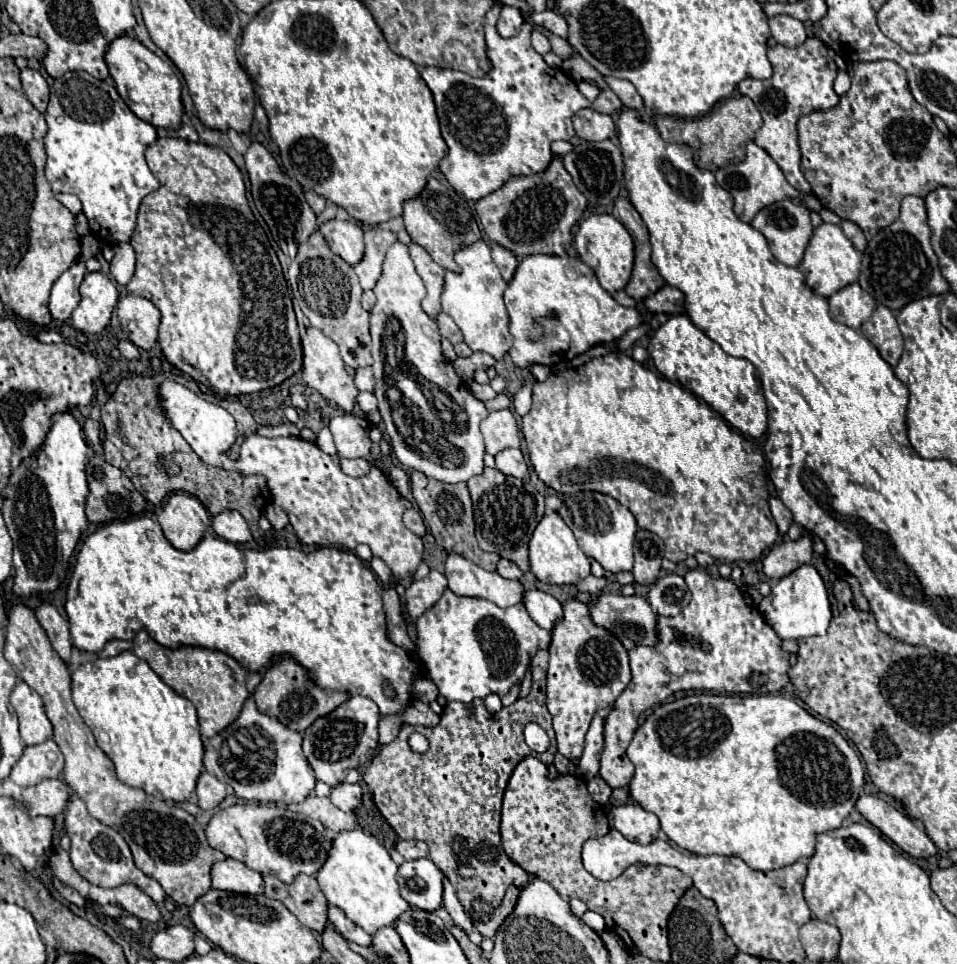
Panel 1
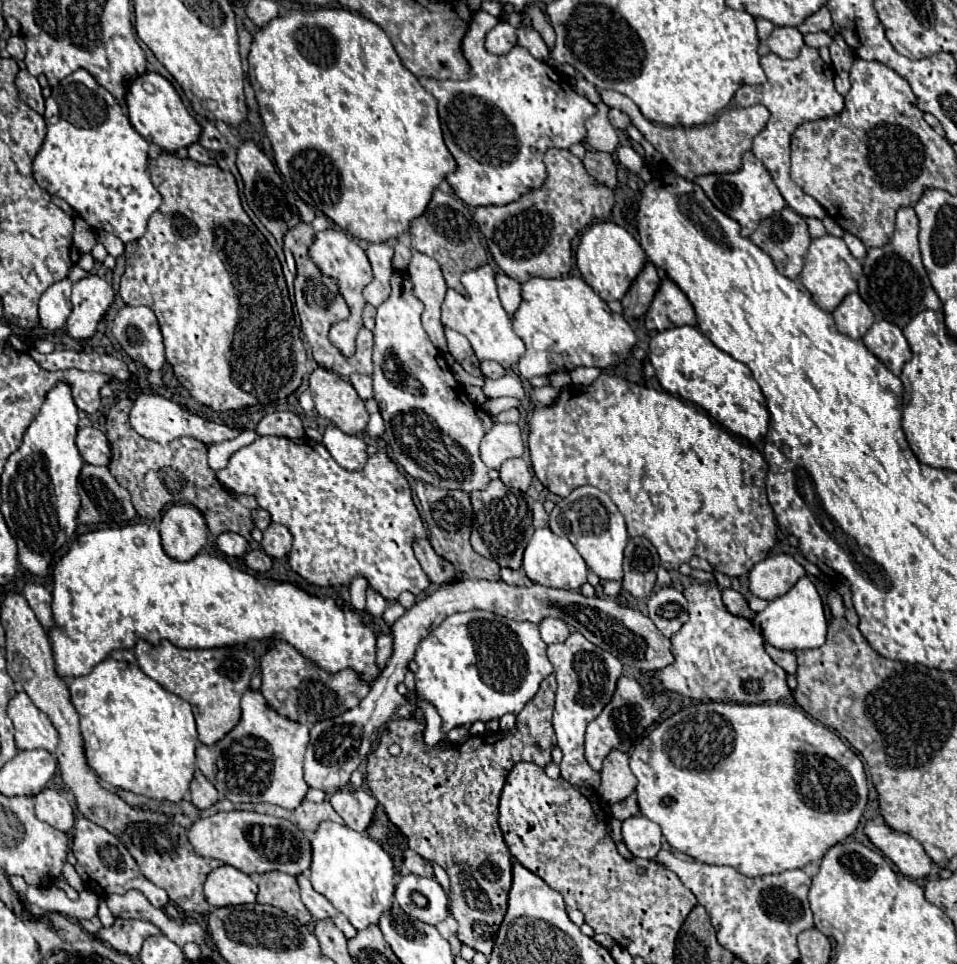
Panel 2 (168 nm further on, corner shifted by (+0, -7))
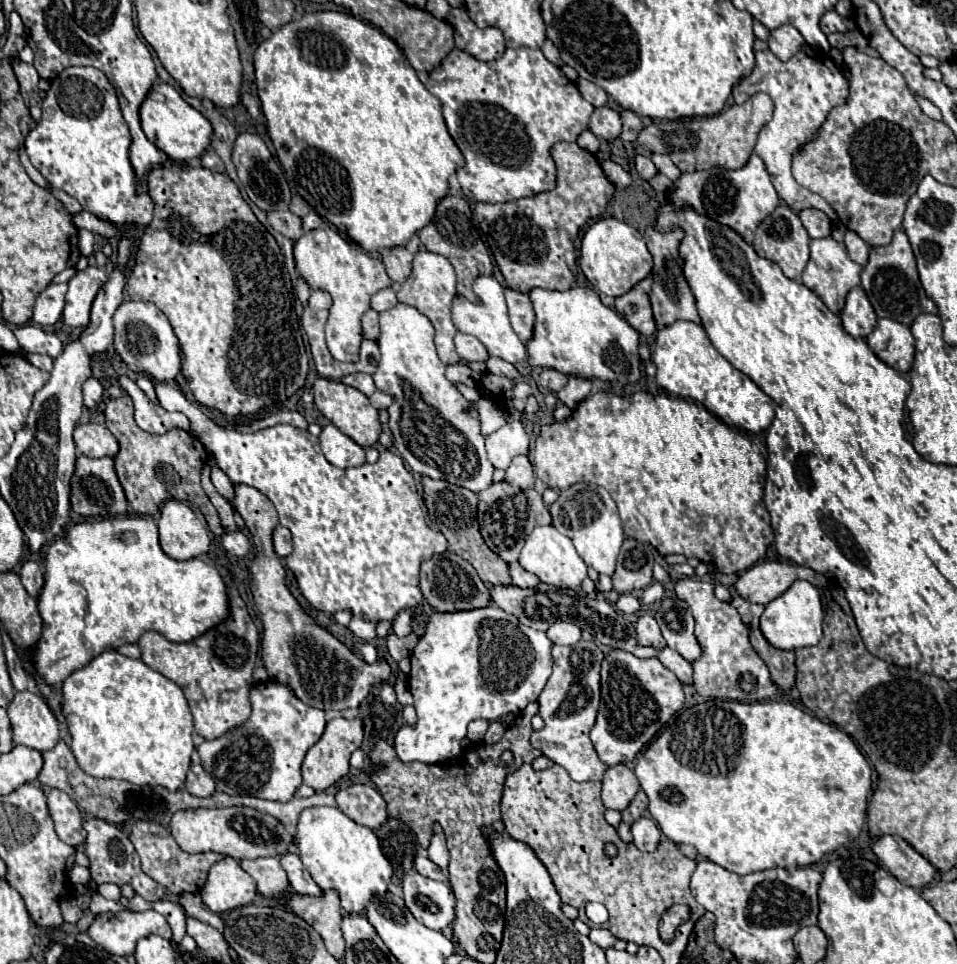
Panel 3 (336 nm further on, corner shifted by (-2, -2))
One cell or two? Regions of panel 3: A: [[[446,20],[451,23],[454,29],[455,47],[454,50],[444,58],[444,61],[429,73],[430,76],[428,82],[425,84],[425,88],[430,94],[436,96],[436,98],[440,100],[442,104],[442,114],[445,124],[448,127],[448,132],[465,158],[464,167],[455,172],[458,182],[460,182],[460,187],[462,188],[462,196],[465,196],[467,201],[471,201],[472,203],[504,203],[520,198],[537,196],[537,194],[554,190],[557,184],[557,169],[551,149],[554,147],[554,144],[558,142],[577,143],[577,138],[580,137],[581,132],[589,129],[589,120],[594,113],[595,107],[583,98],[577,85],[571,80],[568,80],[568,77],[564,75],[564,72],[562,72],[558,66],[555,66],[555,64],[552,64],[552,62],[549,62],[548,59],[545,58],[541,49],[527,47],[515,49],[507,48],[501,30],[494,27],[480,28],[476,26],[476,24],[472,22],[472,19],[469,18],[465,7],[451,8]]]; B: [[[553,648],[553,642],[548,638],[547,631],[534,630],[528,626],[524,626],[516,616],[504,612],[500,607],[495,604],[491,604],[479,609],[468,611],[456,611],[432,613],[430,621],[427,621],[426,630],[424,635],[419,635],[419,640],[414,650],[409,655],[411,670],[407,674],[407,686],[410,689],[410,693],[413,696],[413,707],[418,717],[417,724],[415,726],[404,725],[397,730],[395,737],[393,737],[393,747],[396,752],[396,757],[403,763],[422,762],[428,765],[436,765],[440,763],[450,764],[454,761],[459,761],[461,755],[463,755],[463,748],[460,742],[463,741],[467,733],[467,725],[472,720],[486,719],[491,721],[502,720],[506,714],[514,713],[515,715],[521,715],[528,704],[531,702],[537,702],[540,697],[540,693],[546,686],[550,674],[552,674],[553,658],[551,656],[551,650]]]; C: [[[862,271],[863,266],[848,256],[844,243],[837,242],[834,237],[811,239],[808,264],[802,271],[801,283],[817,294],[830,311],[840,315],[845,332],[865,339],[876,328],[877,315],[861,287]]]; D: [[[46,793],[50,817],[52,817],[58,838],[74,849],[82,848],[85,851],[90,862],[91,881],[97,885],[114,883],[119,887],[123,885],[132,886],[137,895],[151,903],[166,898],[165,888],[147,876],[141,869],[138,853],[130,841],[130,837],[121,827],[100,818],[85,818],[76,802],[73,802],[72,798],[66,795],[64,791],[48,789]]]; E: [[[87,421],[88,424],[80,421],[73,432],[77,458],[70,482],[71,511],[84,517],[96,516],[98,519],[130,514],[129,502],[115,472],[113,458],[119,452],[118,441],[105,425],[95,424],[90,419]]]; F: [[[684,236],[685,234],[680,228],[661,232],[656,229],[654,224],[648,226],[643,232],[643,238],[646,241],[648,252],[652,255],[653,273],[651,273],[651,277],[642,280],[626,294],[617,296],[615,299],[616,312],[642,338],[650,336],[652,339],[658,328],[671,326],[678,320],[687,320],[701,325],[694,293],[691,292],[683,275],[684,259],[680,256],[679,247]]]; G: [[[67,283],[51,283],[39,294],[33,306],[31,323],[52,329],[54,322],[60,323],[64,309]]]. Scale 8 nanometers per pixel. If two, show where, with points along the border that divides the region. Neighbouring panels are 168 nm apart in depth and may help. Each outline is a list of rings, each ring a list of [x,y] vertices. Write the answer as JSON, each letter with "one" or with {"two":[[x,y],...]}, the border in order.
{"A":{"two":[[454,47],[458,47],[481,61],[490,61],[498,57],[506,47]]},"B":"one","C":{"two":[[860,286],[856,285],[846,295],[843,307],[839,313]]},"D":{"two":[[84,817],[82,827],[86,834],[86,839],[82,848]]},"E":{"two":[[77,453],[80,452],[92,458],[105,456],[112,458]]},"F":{"two":[[651,277],[652,282],[648,299],[654,323],[658,327]]},"G":"one"}

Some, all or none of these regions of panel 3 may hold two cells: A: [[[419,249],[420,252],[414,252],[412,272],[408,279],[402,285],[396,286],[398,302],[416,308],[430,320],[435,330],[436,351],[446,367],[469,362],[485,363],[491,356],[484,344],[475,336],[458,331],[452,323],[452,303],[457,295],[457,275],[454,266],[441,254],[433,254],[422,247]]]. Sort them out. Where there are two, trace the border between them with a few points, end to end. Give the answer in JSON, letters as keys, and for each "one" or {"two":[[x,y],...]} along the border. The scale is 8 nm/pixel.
{"A":{"two":[[459,331],[454,336],[453,343],[456,352],[465,362]]}}

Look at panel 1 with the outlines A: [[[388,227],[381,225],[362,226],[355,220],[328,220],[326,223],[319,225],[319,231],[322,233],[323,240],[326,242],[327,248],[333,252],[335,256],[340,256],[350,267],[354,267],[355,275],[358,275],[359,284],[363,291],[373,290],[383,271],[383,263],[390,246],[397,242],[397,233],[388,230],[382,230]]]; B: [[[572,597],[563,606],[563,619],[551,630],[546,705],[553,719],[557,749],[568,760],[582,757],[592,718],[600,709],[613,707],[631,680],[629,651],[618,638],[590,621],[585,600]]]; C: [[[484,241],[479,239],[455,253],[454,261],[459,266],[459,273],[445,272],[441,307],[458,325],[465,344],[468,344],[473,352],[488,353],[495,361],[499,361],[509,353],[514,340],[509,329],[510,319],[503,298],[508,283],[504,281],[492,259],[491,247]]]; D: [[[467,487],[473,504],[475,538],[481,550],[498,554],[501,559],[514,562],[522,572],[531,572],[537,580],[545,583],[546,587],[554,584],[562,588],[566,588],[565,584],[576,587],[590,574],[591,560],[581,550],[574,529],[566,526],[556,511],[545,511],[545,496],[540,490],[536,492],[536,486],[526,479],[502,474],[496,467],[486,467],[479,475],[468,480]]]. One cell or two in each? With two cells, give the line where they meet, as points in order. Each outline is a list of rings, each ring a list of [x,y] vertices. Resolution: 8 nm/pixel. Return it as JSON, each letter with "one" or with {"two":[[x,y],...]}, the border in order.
{"A":{"two":[[364,228],[362,231],[363,255],[361,260],[353,266]]},"B":"one","C":"one","D":{"two":[[545,511],[537,522],[528,543],[529,571]]}}

